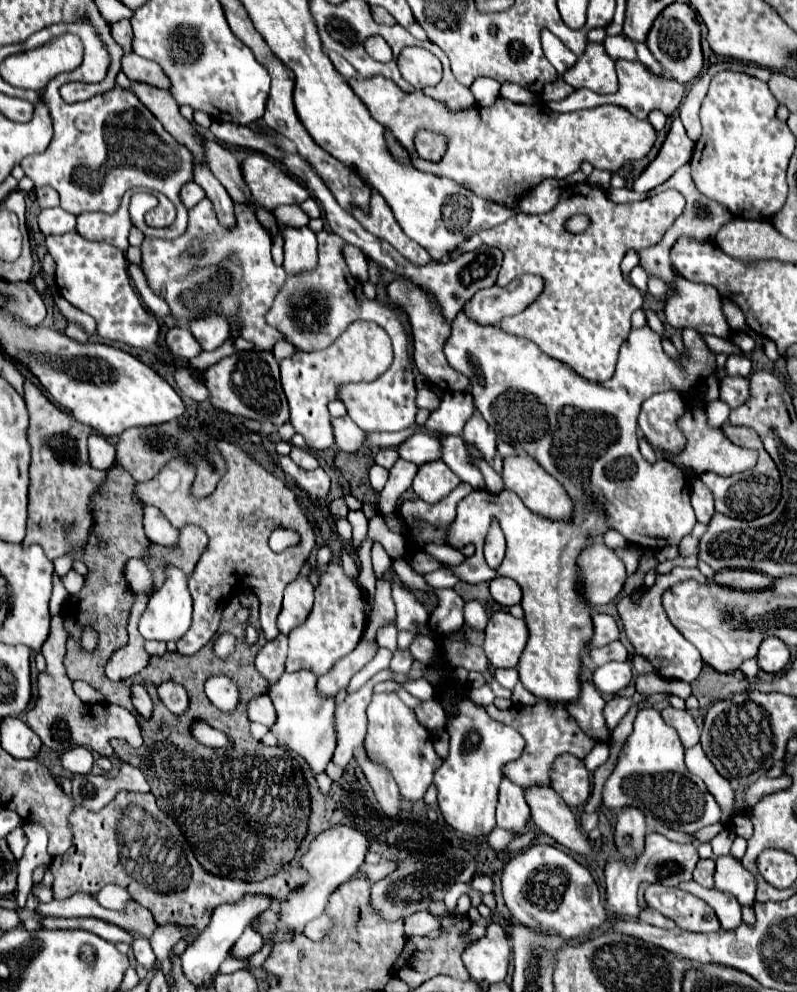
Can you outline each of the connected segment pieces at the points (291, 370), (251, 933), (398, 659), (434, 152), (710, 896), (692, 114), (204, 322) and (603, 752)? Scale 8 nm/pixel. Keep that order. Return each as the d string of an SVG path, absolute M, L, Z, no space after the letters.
M355 321L347 331L327 349L313 353L295 353L279 361L281 365L281 383L285 397L291 407L289 423L297 433L305 437L309 449L323 451L335 447L335 435L331 425L331 415L327 409L329 401L339 399L339 387L347 383L375 381L393 361L391 341L379 325L371 321Z
M247 927L247 929L243 931L243 935L237 939L231 955L235 955L235 957L249 957L249 955L253 955L255 951L259 951L261 945L263 945L261 935L259 935L255 929Z
M397 649L395 653L393 653L393 659L391 659L391 671L395 671L395 673L409 673L409 669L411 669L411 665L413 665L413 655L409 653L409 651L401 651L401 649Z
M419 133L415 137L415 147L417 147L419 157L429 159L429 161L439 161L439 157L443 155L443 149L445 149L445 141L443 141L443 137L433 135L433 133Z
M685 881L679 883L677 889L683 889L687 893L697 895L699 899L703 899L707 905L711 905L721 921L721 927L725 931L733 931L741 925L741 905L735 901L735 897L727 895L727 893L719 893L715 889L703 889L699 883L695 881Z
M719 61L715 65L711 65L701 77L697 77L685 97L685 101L679 105L679 119L683 121L685 129L687 129L687 135L697 141L699 139L699 133L701 133L701 123L699 123L699 107L701 107L701 101L703 97L707 95L707 89L709 89L709 83L713 79L715 73L727 69L727 67L739 67L739 71L745 71L747 75L771 75L771 71L763 69L763 67L757 67L753 63L743 63L743 61Z
M207 315L207 317L199 317L199 319L191 321L189 331L193 333L193 337L197 339L197 343L201 345L203 351L215 351L231 335L229 321L221 319L219 315Z
M595 745L593 747L593 751L585 757L585 765L587 765L587 769L591 769L591 773L599 767L599 765L603 765L605 761L609 759L609 745Z

